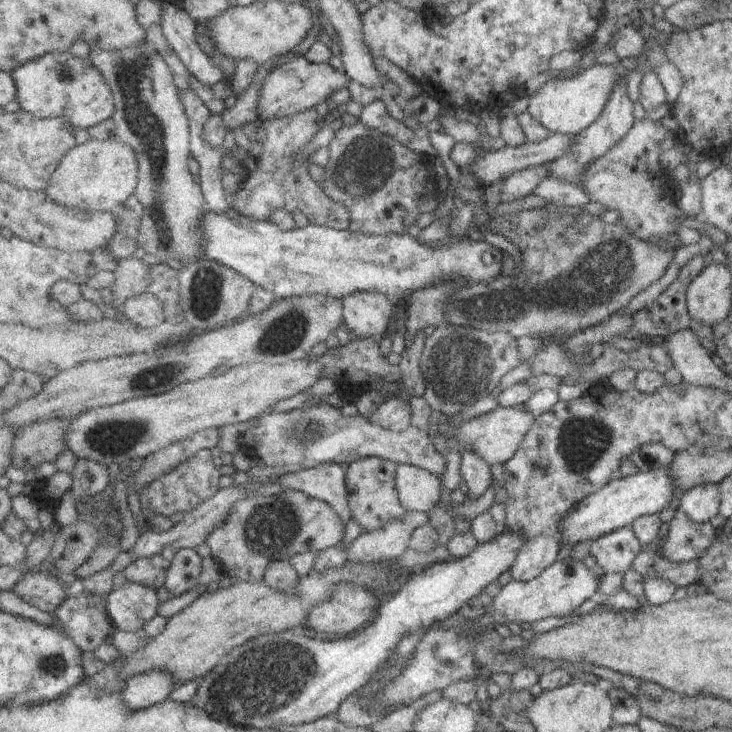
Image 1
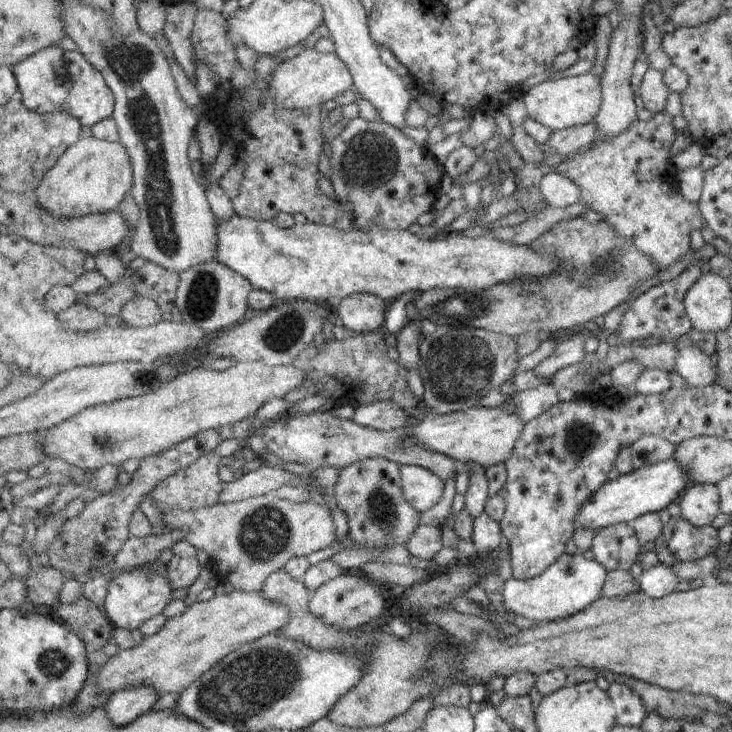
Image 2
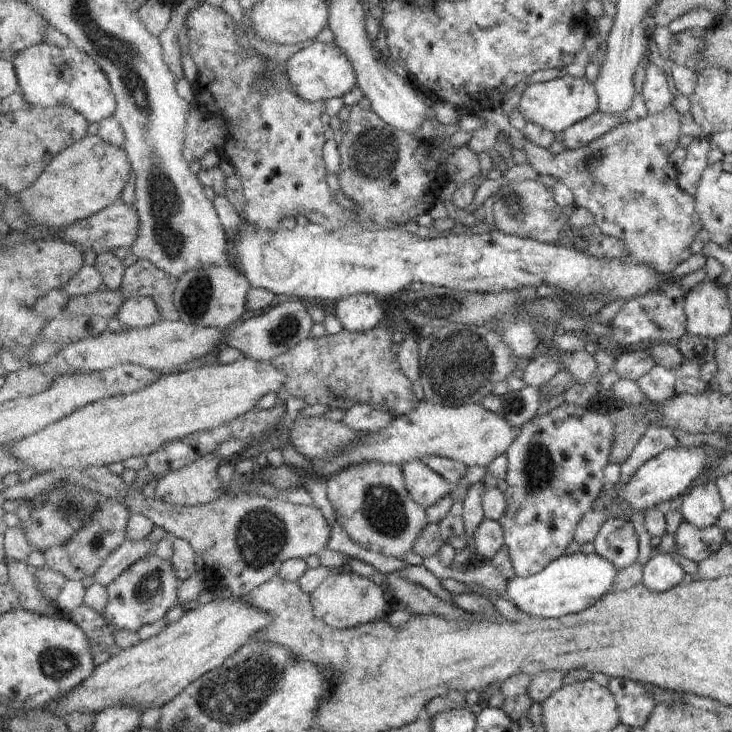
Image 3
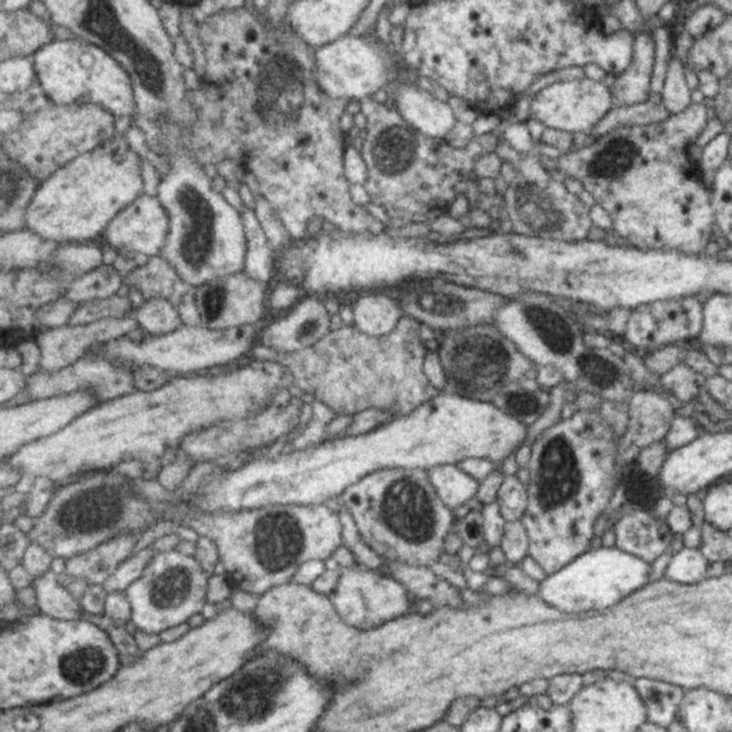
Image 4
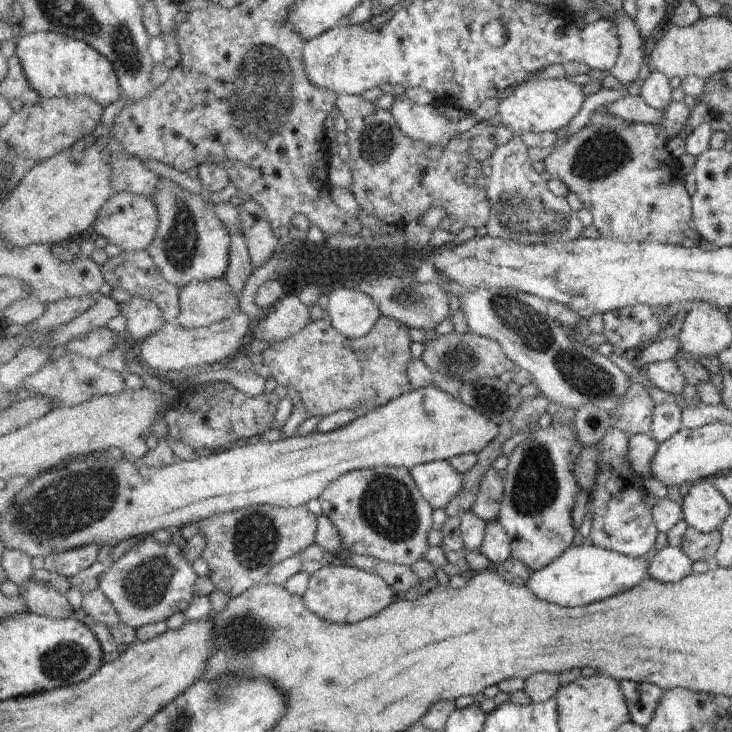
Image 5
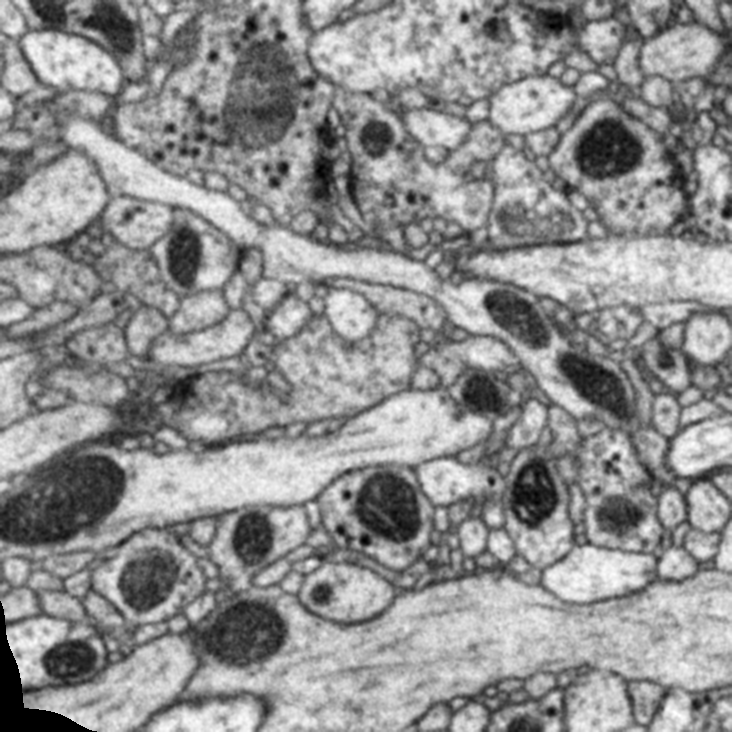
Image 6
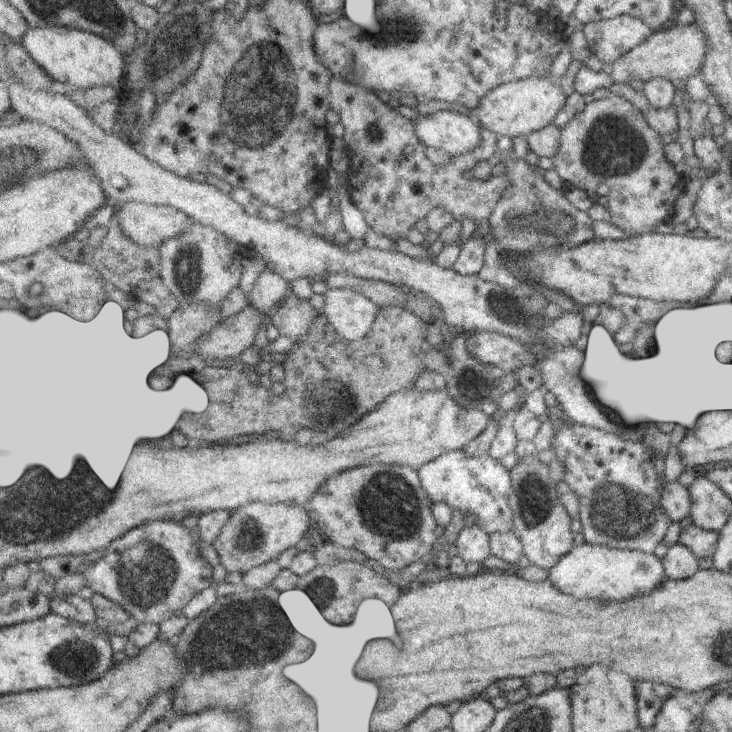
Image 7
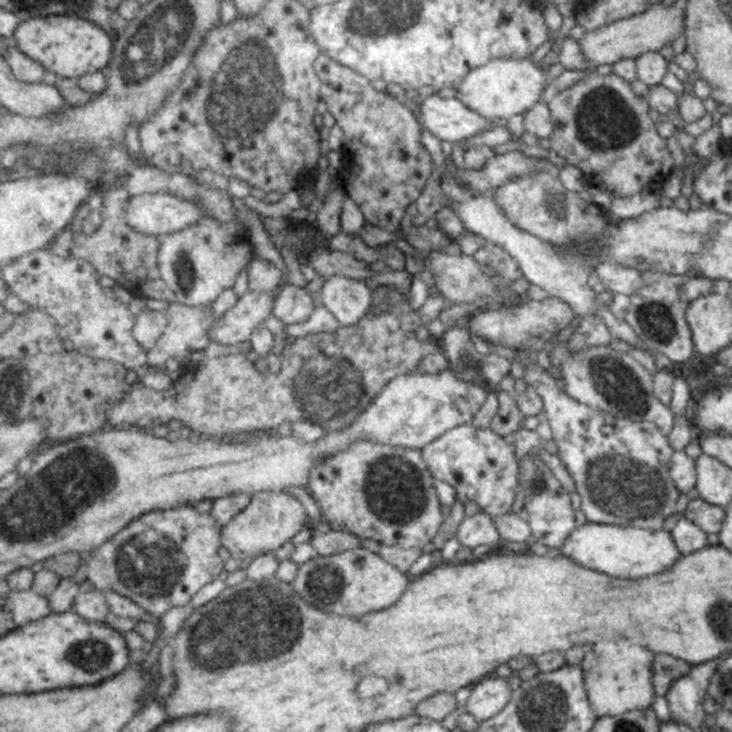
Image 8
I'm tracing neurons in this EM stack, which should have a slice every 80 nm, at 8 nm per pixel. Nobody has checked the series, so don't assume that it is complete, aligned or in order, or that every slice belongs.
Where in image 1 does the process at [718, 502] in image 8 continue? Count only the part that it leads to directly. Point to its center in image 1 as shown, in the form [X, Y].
[701, 504]

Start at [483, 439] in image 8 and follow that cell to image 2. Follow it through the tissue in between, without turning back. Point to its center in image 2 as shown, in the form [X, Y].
[424, 490]

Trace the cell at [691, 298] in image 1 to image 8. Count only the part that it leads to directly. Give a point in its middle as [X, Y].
[710, 319]

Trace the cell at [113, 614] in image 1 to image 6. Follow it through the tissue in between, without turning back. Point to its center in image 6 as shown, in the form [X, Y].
[153, 578]

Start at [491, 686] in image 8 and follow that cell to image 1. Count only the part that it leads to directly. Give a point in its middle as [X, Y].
[446, 723]

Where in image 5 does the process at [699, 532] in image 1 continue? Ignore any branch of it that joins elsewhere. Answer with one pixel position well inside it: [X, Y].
[702, 547]

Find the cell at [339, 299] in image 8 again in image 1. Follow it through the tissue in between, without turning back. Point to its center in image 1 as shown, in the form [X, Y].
[367, 314]

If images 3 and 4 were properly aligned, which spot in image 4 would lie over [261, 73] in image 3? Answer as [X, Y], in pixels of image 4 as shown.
[279, 75]

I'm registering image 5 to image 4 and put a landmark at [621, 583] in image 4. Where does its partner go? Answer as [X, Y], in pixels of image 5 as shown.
[600, 583]

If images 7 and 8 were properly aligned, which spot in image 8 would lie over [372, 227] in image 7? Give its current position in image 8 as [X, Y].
[366, 214]

